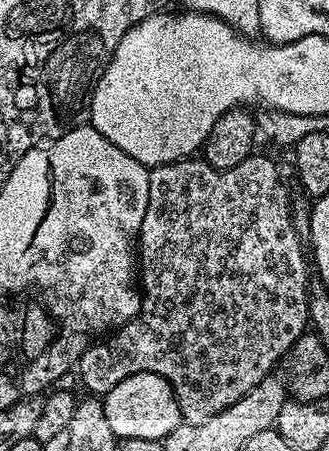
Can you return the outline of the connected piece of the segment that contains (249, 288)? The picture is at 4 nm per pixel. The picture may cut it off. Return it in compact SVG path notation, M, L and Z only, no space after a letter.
M260 152L250 154L247 160L243 160L243 164L235 164L235 168L230 170L211 168L211 164L207 164L197 156L152 167L149 170L147 212L143 216L139 235L139 286L143 291L141 311L126 326L121 327L120 330L112 331L104 340L94 341L85 349L75 370L76 373L81 373L81 382L89 389L86 391L93 396L103 396L107 392L111 392L111 388L115 388L115 384L127 380L127 376L138 374L140 370L155 372L171 384L182 419L188 425L194 426L195 424L203 424L205 420L211 420L213 416L240 400L249 392L250 388L259 384L259 380L270 377L274 373L273 365L284 354L286 357L292 351L299 336L306 333L309 326L311 266L307 261L307 250L303 245L302 235L297 233L293 223L290 198L291 194L285 191L285 186L281 183L281 174L277 171L276 164L271 159L264 158Z

